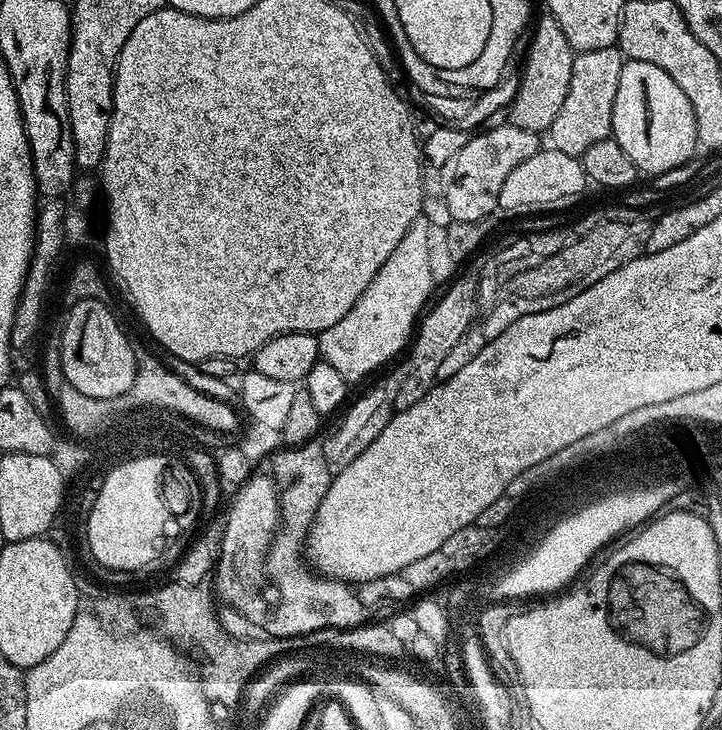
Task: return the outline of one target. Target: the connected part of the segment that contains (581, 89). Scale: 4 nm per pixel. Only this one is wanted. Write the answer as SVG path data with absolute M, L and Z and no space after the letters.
M619 47L602 50L576 52L572 58L570 70L570 90L558 118L554 118L546 136L550 138L551 147L562 154L580 158L590 146L611 137L612 119L614 118L614 94L618 94L618 78L622 78L622 66L626 57Z

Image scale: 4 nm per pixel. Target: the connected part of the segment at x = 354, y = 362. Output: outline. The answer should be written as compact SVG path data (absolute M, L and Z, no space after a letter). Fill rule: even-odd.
M410 226L394 250L396 256L390 254L384 268L378 270L370 286L366 286L362 298L358 298L350 314L319 333L323 363L334 366L334 370L338 370L346 381L366 379L371 372L390 363L396 355L400 356L413 339L414 325L421 319L429 303L428 295L434 290L430 272L433 249L424 252L424 236L416 236L416 232L424 232L424 228ZM419 268L424 268L424 272L419 272Z

